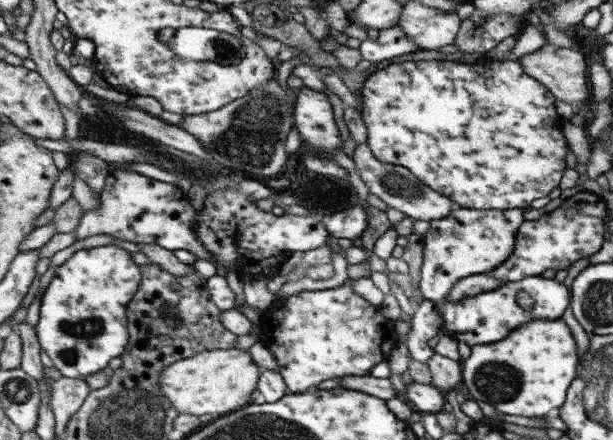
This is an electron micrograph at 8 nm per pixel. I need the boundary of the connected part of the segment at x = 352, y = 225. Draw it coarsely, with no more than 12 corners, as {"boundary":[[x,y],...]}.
{"boundary":[[357,204],[344,212],[322,216],[334,241],[354,241],[366,228],[364,209]]}

